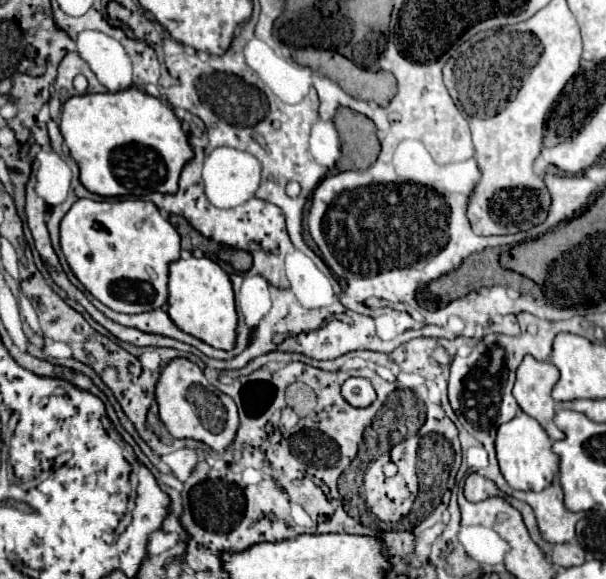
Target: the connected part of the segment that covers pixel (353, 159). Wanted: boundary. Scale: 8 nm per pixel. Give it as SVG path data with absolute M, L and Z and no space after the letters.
M339 108L333 122L341 140L341 158L337 160L337 170L367 170L381 152L375 124L367 116L349 108Z

